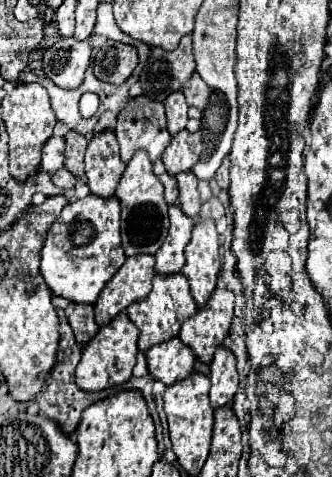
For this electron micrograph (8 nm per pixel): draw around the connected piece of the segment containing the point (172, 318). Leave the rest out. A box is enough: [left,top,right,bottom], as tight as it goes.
[126,273,198,351]

